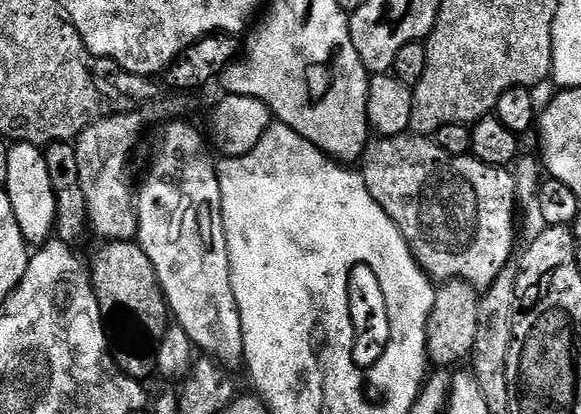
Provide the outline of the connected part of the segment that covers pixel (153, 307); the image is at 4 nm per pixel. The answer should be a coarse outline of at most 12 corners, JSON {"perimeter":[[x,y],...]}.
{"perimeter":[[136,242],[89,260],[101,313],[128,310],[155,337],[169,325],[151,261]]}

